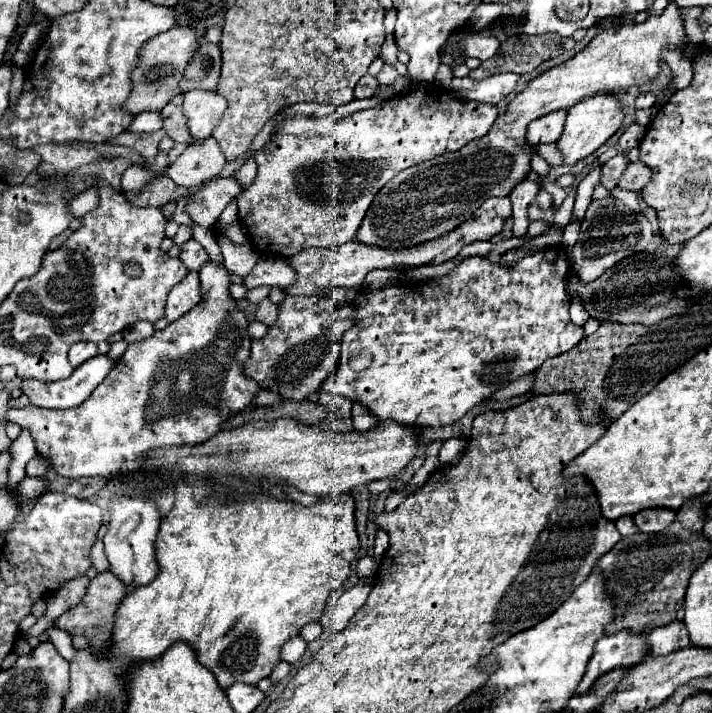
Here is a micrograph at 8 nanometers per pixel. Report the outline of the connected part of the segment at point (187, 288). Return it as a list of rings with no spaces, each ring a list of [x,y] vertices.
[[[188,272],[184,276],[184,280],[174,286],[168,294],[168,302],[166,302],[166,318],[172,322],[176,318],[180,318],[182,314],[186,314],[188,310],[192,310],[198,302],[202,300],[200,296],[200,280],[198,280],[198,272]]]

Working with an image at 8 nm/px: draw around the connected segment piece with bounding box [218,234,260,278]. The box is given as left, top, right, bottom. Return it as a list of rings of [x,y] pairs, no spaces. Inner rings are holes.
[[[218,234],[218,244],[224,256],[224,266],[236,276],[244,278],[260,258],[249,243],[232,244],[224,234]]]

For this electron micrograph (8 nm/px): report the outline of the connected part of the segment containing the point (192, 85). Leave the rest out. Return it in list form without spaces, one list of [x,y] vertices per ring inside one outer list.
[[[200,38],[196,56],[192,56],[192,60],[188,62],[180,88],[182,92],[190,92],[190,90],[214,92],[218,84],[218,76],[220,76],[220,48],[218,44]]]

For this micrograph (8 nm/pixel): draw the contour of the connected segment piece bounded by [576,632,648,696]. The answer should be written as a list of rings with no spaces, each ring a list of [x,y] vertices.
[[[618,632],[612,636],[602,636],[596,644],[592,662],[588,664],[588,670],[582,678],[582,682],[576,688],[576,696],[582,696],[586,692],[592,690],[592,686],[596,684],[596,680],[604,674],[608,674],[614,668],[620,666],[632,666],[636,662],[640,662],[644,656],[644,652],[648,650],[648,644],[644,642],[644,634],[630,634],[630,632]]]

